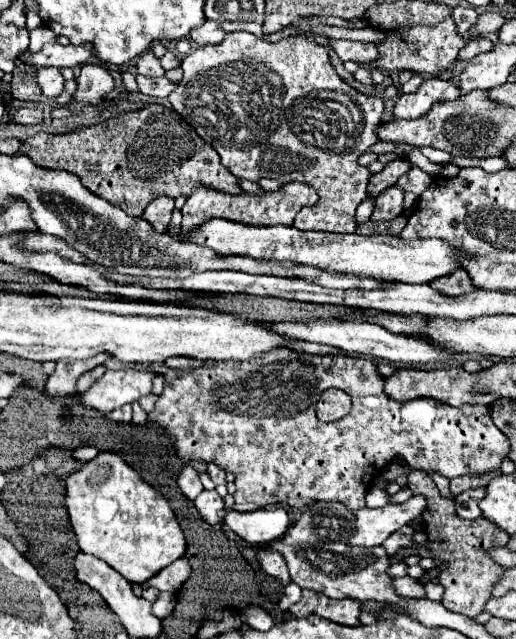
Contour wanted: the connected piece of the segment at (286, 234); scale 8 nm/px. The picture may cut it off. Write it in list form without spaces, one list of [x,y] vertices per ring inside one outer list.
[[[210,219],[190,231],[186,241],[204,245],[218,255],[248,255],[252,259],[292,261],[310,265],[328,273],[372,277],[380,281],[430,283],[440,275],[452,273],[460,263],[454,259],[454,249],[442,239],[412,239],[404,241],[392,235],[358,235],[358,233],[328,233],[328,231],[300,231],[294,225],[254,227],[228,219]]]

